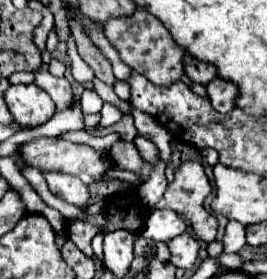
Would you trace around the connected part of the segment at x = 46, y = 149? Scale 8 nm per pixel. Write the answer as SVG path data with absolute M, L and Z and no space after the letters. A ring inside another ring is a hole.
M41 137L41 139L33 139L29 143L23 143L23 145L19 145L17 155L21 155L21 163L37 167L41 173L61 171L65 175L79 177L85 185L99 179L107 171L107 167L113 167L113 163L105 155L99 155L89 145L75 145L75 143L69 143L69 141L55 139L55 137Z

